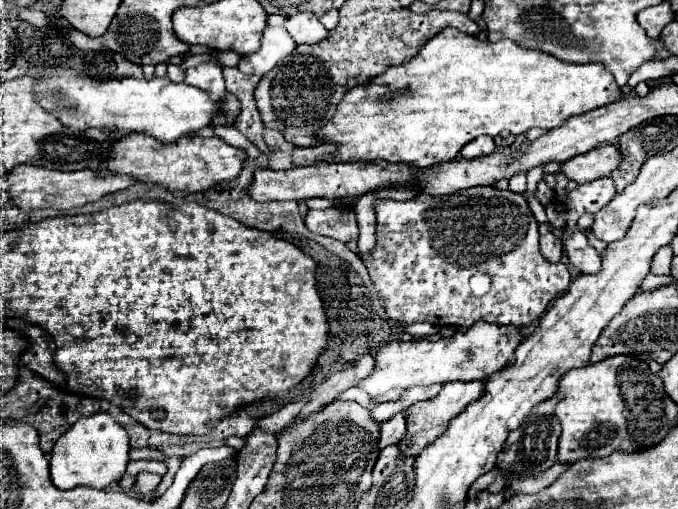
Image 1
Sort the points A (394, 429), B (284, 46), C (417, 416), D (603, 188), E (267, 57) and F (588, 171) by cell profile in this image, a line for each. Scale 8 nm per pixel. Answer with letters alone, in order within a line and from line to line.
A
B E
C
D
F

